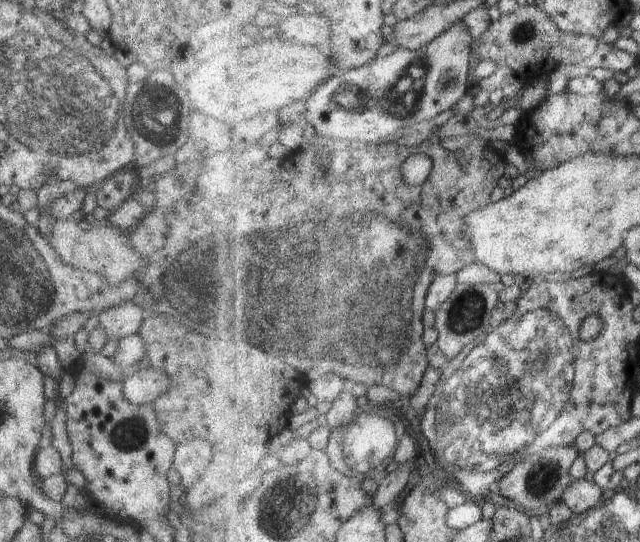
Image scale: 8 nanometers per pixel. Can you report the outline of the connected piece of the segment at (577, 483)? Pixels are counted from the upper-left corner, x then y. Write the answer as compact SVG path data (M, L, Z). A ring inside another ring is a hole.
M583 478L574 481L574 486L566 492L565 501L576 515L585 516L593 508L598 507L606 497L606 492L597 485L595 480Z

